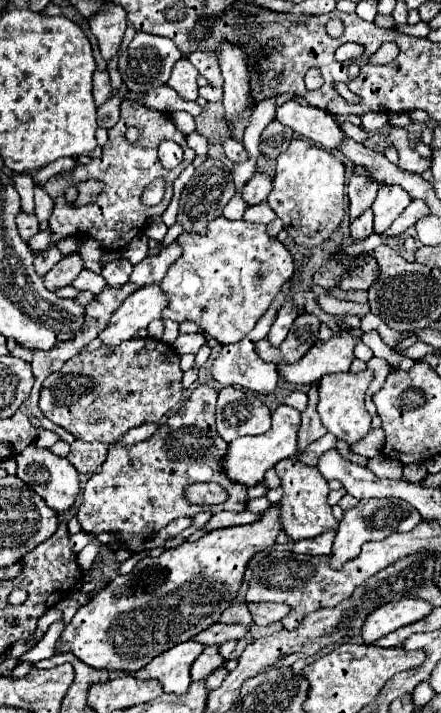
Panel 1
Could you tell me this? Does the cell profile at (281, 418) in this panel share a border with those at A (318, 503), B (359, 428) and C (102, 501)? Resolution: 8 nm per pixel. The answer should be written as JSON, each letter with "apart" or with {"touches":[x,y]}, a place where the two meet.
{"A":{"touches":[282,459]},"B":"apart","C":{"touches":[225,474]}}

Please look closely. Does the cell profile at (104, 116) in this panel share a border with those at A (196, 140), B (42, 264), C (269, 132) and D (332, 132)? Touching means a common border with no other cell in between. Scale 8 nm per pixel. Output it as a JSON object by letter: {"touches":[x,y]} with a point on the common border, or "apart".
{"A":"apart","B":"apart","C":"apart","D":"apart"}

